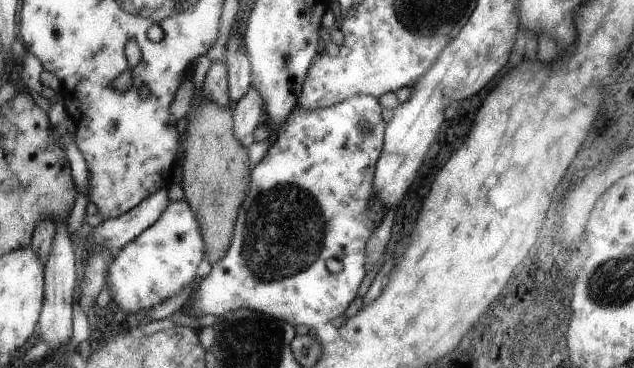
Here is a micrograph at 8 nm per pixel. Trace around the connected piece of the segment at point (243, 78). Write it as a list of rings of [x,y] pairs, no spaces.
[[[241,35],[231,37],[226,44],[226,62],[228,63],[228,87],[231,91],[231,102],[239,102],[245,93],[252,87],[251,85],[251,65],[246,54],[240,51]]]

